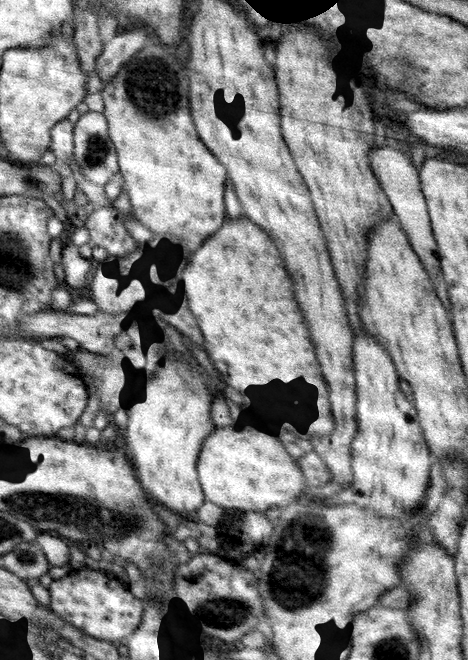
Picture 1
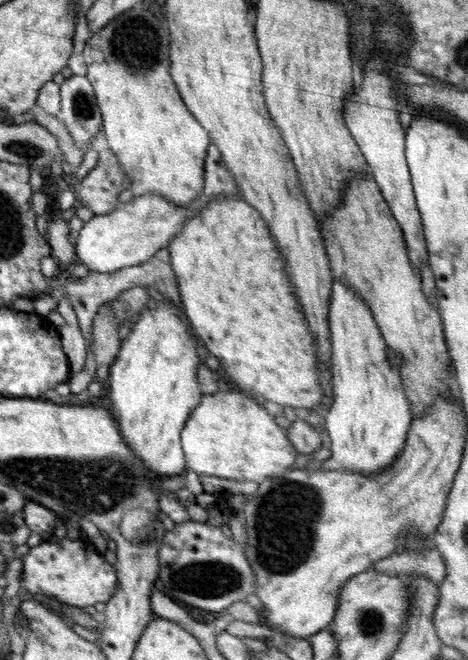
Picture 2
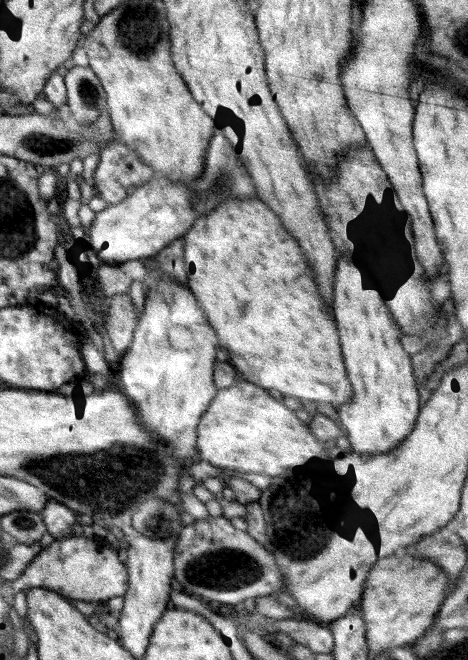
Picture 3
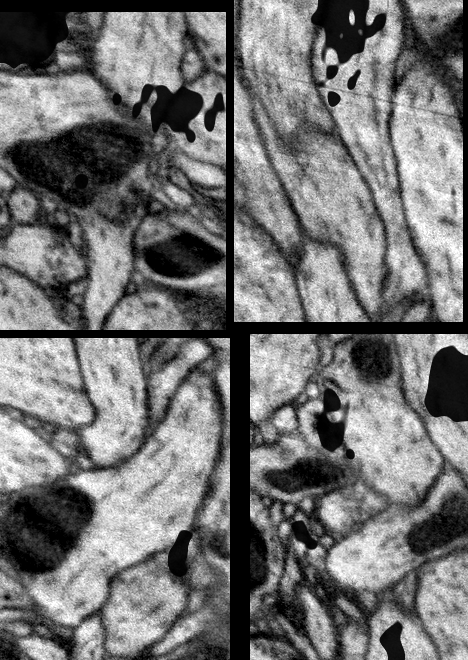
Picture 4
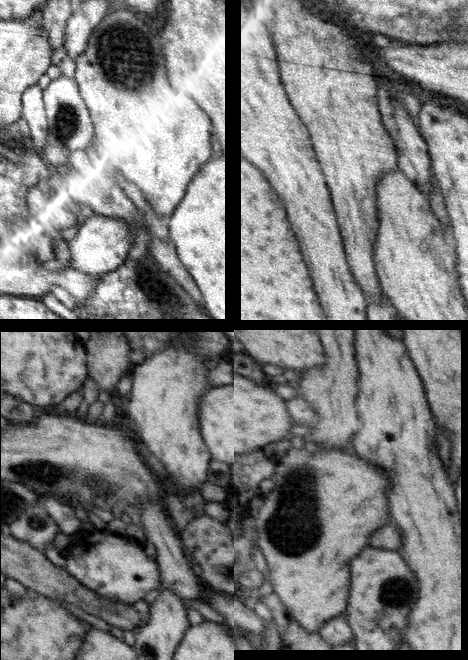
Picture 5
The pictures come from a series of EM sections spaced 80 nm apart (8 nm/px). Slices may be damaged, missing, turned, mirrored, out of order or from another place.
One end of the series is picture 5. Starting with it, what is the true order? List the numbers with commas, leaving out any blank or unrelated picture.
5, 1, 2, 3, 4

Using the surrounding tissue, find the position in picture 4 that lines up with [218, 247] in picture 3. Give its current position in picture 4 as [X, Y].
[445, 586]

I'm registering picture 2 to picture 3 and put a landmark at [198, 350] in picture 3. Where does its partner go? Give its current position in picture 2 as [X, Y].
[188, 359]

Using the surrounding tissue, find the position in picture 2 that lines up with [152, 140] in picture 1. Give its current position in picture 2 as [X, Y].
[136, 106]

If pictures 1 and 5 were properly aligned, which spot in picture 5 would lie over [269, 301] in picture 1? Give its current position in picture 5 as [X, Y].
[274, 246]

